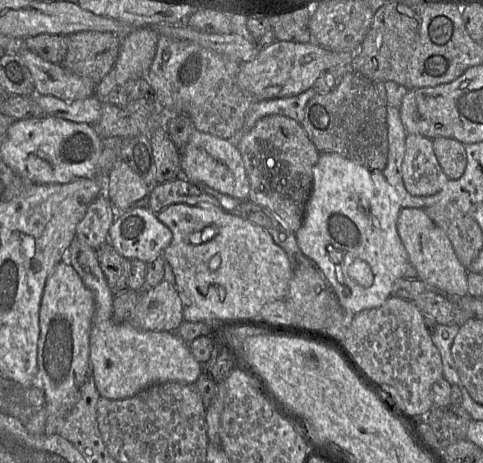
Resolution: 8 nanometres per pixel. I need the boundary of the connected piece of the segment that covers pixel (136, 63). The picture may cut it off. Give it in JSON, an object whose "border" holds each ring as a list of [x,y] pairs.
{"border":[[[141,27],[122,39],[111,71],[96,85],[95,96],[103,100],[113,89],[128,80],[145,77],[157,51],[159,35],[155,28]]]}

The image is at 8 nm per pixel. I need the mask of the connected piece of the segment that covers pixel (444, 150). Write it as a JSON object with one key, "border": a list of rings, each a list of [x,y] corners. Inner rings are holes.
{"border":[[[436,137],[432,143],[437,160],[447,177],[451,180],[459,179],[467,165],[465,144],[446,137]]]}

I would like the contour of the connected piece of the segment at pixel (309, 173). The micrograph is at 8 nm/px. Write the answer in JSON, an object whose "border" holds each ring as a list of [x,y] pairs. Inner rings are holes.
{"border":[[[283,115],[266,116],[241,139],[237,148],[250,182],[249,200],[269,209],[296,233],[303,223],[313,187],[313,168],[320,157],[301,123]]]}

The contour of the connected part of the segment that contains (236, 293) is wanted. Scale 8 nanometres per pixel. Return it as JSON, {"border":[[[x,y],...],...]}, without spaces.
{"border":[[[177,203],[156,215],[173,234],[163,257],[171,265],[175,275],[175,286],[182,301],[185,321],[214,324],[231,318],[266,320],[259,317],[262,307],[268,302],[285,299],[294,264],[263,227],[225,211],[221,206],[213,205],[190,206]]]}

